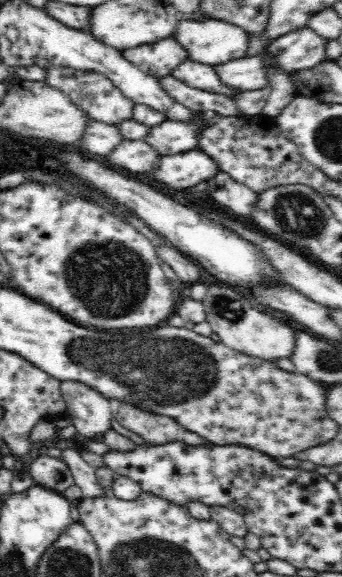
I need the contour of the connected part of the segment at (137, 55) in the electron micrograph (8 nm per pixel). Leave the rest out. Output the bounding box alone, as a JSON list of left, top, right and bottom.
[123,36,190,78]

